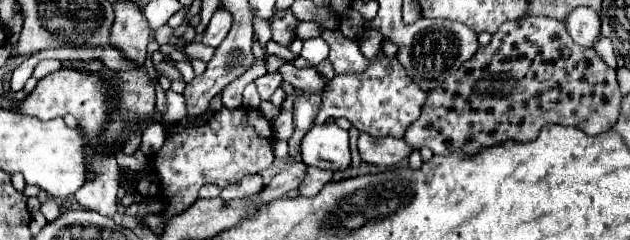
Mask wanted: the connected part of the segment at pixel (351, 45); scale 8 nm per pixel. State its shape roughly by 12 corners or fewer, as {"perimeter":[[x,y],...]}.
{"perimeter":[[319,24],[337,74],[361,74],[369,60],[357,40]]}

